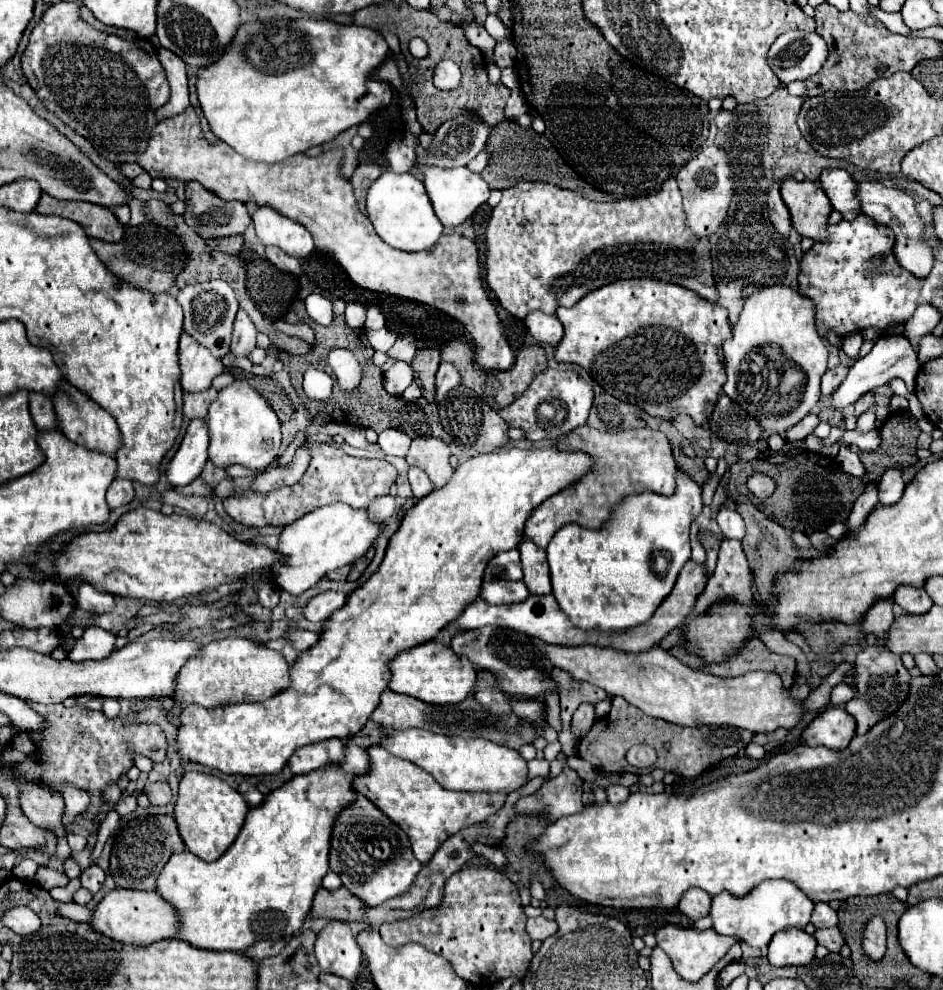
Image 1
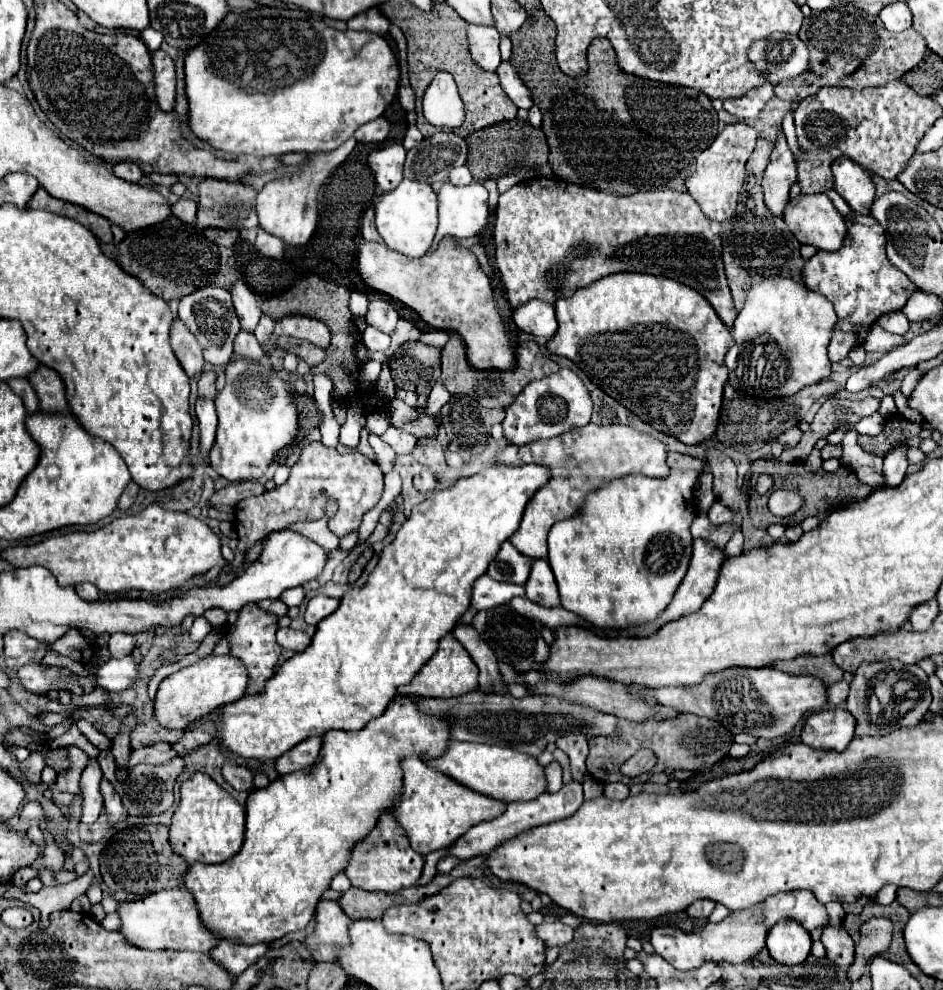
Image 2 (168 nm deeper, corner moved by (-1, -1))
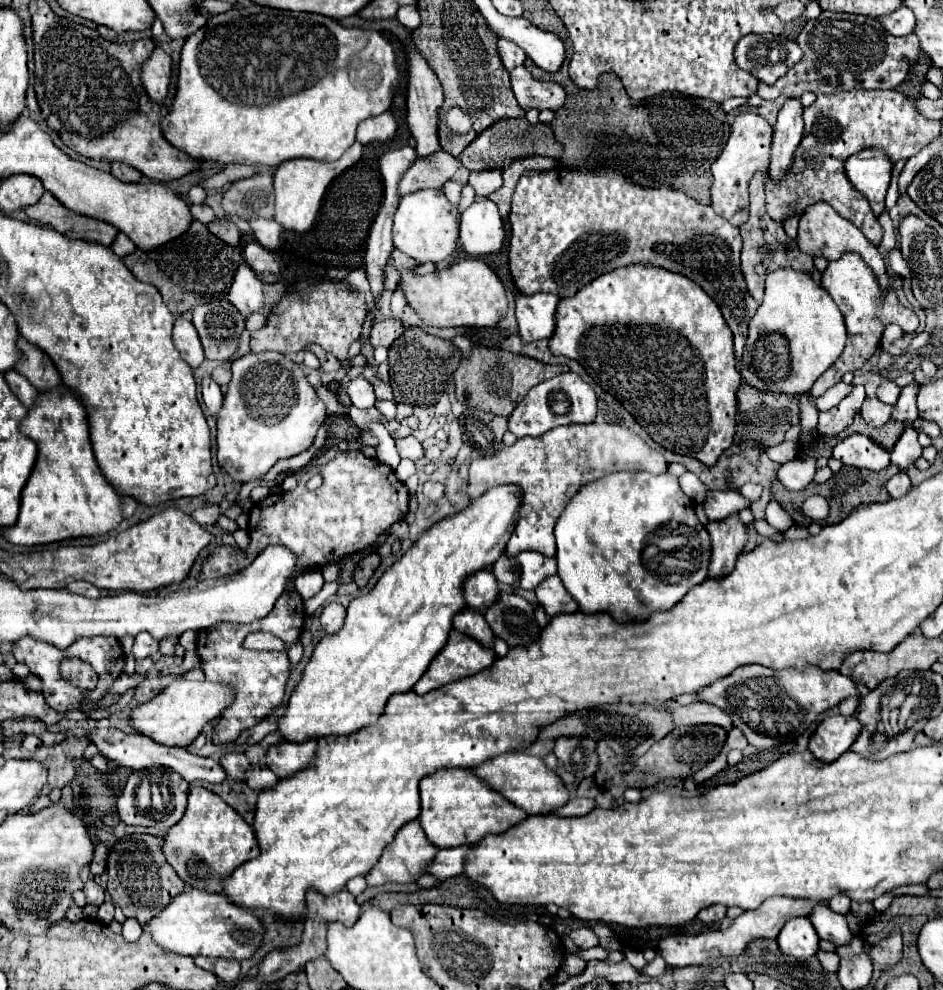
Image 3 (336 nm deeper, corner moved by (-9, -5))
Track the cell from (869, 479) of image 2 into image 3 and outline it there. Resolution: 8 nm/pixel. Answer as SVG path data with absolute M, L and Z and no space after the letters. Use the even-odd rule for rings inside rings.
M903 472L895 474L895 476L887 482L887 490L889 490L891 498L901 498L901 496L905 496L905 492L909 492L909 488L911 488L911 482L909 482L907 474L903 474Z

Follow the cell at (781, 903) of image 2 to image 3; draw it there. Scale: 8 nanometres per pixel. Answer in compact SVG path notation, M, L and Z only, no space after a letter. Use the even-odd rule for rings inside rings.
M817 904L813 914L809 916L809 920L813 922L817 934L821 940L829 940L835 946L843 946L849 944L853 934L847 926L847 920L843 914L833 912L827 904Z

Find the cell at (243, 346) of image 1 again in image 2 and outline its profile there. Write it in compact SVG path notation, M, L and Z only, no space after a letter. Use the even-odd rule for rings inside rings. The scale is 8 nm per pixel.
M237 280L231 288L231 296L233 296L233 304L235 304L235 312L239 316L241 328L253 332L261 318L261 308L257 304L255 294L247 288L247 284L243 280Z

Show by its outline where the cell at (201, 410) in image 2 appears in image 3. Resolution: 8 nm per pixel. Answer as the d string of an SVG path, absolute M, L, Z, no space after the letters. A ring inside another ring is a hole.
M205 374L205 376L203 376L201 392L203 392L203 402L205 402L207 410L209 410L213 416L217 416L217 412L221 410L221 404L223 404L223 396L221 396L221 390L219 390L217 382L211 378L211 374Z

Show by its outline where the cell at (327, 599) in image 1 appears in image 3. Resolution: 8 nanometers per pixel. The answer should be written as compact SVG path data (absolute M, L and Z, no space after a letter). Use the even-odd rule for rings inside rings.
M331 602L321 612L321 626L327 634L337 634L345 622L345 608L337 602Z

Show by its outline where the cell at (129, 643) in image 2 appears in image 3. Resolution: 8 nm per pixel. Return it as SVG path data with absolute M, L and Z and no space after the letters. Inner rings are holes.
M141 632L135 636L135 644L133 644L133 654L135 658L145 658L145 656L153 656L159 652L159 642L153 640L153 636Z

